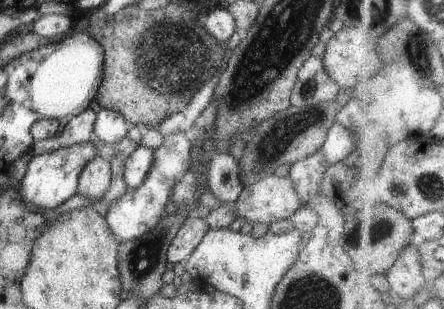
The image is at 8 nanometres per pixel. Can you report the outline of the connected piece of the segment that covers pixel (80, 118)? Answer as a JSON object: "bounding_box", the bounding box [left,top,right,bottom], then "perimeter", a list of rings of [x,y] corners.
{"bounding_box":[32,105,96,155],"perimeter":[[[90,105],[77,113],[75,117],[68,117],[67,123],[63,125],[63,130],[53,139],[33,140],[32,147],[35,155],[46,151],[55,151],[62,147],[71,147],[78,143],[85,143],[92,139],[92,127],[96,117],[96,106]]]}

